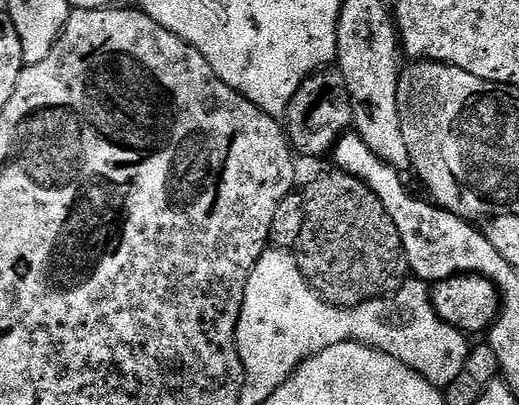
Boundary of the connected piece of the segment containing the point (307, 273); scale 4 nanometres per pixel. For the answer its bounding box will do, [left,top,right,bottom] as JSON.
[294,170,408,308]

